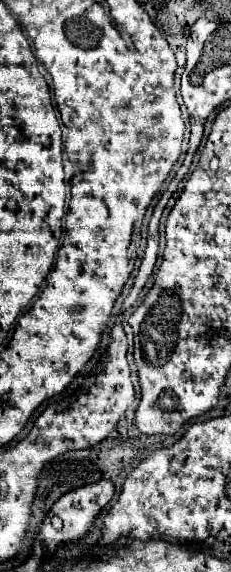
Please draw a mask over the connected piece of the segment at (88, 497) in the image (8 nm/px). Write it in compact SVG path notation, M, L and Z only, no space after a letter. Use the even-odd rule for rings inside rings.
M99 480L99 482L93 482L93 484L87 484L87 486L81 486L81 488L75 488L67 494L63 494L55 504L53 508L47 512L45 520L43 520L43 526L41 526L41 538L51 546L51 552L65 544L65 542L71 542L71 540L79 540L87 534L87 530L91 528L95 516L99 514L99 510L113 498L113 482L111 480ZM53 516L59 516L63 526L57 530L53 528L51 524L51 518Z

